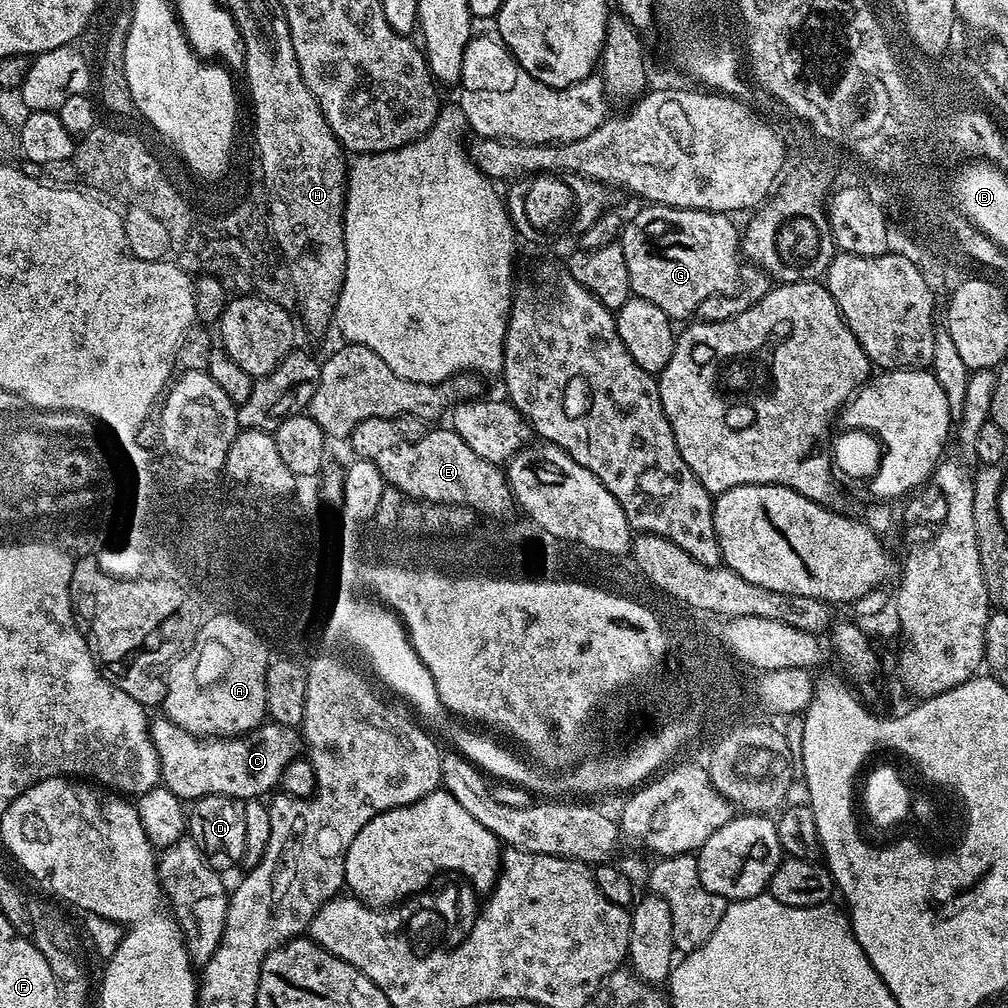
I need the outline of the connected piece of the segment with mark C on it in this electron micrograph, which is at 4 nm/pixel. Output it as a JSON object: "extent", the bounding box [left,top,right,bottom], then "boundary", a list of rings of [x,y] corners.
{"extent":[148,718,302,802],"boundary":[[[166,718],[153,719],[148,725],[148,732],[154,742],[154,750],[158,754],[160,763],[160,778],[163,787],[179,796],[181,801],[195,802],[203,796],[235,796],[237,800],[245,802],[263,797],[263,792],[271,793],[279,785],[286,766],[297,759],[302,752],[302,736],[295,728],[287,728],[281,724],[265,722],[252,732],[245,732],[242,736],[226,736],[223,738],[205,738],[195,736],[182,730],[174,722]]]}

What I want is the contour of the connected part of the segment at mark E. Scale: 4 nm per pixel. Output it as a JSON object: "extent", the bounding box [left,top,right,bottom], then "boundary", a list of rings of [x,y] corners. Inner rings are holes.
{"extent":[350,418,514,516],"boundary":[[[366,418],[366,422],[358,422],[354,426],[350,437],[352,448],[356,451],[355,455],[361,460],[374,462],[382,474],[385,485],[389,488],[396,488],[409,501],[422,500],[428,504],[461,504],[464,507],[470,507],[479,514],[484,516],[500,516],[508,507],[513,507],[514,497],[512,487],[508,485],[507,475],[497,465],[486,462],[486,458],[478,458],[462,438],[452,431],[451,427],[444,426],[437,430],[429,430],[425,437],[411,444],[404,440],[398,434],[395,423],[391,420],[382,418]]]}

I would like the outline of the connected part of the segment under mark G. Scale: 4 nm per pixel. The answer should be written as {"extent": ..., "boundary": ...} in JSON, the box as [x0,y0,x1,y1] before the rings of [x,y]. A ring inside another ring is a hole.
{"extent":[619,203,742,321],"boundary":[[[649,203],[633,220],[625,223],[619,243],[626,254],[626,270],[630,270],[630,286],[633,296],[641,296],[646,302],[654,302],[673,321],[687,321],[695,317],[698,306],[710,294],[731,292],[740,278],[742,267],[742,232],[731,215],[707,212],[697,208],[671,208],[665,204]]]}

